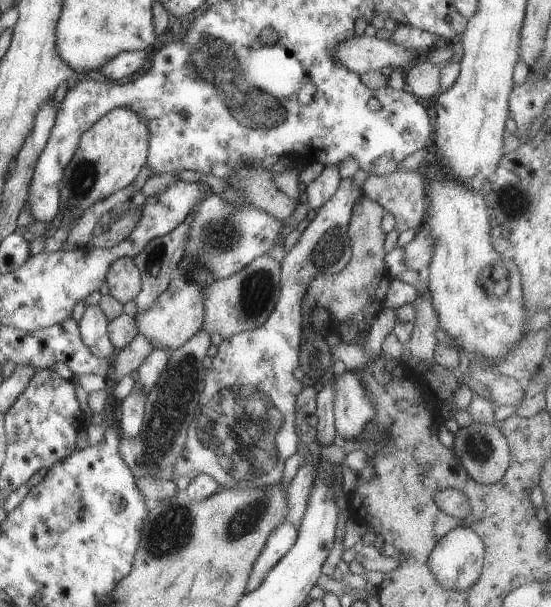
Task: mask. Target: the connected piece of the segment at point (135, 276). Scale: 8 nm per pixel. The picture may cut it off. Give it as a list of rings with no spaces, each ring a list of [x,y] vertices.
[[[119,257],[106,270],[108,294],[122,305],[135,298],[141,288],[140,272],[131,257]]]

